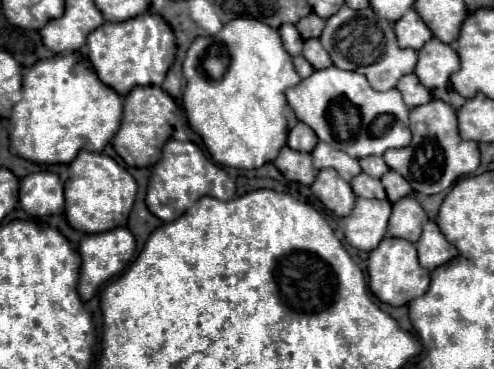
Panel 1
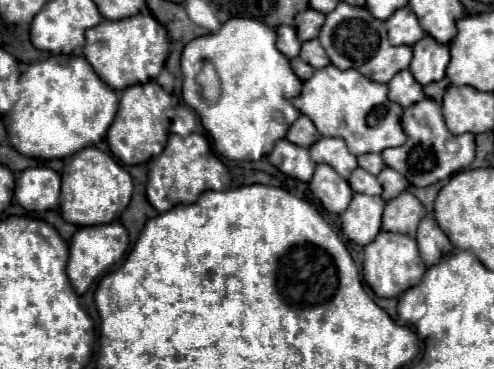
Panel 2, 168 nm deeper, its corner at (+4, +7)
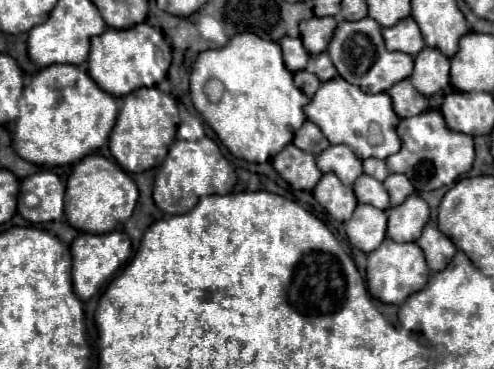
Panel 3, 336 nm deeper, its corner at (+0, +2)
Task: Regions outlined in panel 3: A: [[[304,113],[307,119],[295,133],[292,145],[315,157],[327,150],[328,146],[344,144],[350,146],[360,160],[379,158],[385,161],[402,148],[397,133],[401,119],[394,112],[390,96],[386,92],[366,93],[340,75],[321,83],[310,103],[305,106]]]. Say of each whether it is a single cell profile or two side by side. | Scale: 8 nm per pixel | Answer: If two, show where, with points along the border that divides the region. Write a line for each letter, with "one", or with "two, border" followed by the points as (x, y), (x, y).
A: two, border (307, 119), (311, 120), (319, 128), (330, 145)

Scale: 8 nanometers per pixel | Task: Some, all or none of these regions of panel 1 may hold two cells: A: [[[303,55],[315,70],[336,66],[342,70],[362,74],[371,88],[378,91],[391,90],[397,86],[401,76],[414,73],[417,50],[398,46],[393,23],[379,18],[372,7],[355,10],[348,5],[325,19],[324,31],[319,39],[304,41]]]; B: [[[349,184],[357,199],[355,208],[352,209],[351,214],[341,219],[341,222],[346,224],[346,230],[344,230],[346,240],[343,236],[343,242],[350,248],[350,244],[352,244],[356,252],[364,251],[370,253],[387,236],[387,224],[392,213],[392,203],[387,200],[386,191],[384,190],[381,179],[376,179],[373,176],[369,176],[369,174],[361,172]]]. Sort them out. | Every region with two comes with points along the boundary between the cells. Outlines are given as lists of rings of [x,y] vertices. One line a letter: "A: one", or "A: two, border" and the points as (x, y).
A: two, border (319, 39), (326, 52), (333, 65)
B: two, border (357, 197), (372, 198), (386, 199)

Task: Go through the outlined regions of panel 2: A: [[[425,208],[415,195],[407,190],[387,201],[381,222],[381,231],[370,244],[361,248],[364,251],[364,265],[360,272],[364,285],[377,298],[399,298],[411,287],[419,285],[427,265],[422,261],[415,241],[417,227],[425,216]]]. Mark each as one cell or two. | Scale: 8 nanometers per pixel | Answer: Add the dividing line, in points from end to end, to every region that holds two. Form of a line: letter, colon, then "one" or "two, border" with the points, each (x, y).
A: two, border (381, 230), (400, 232), (414, 238)

